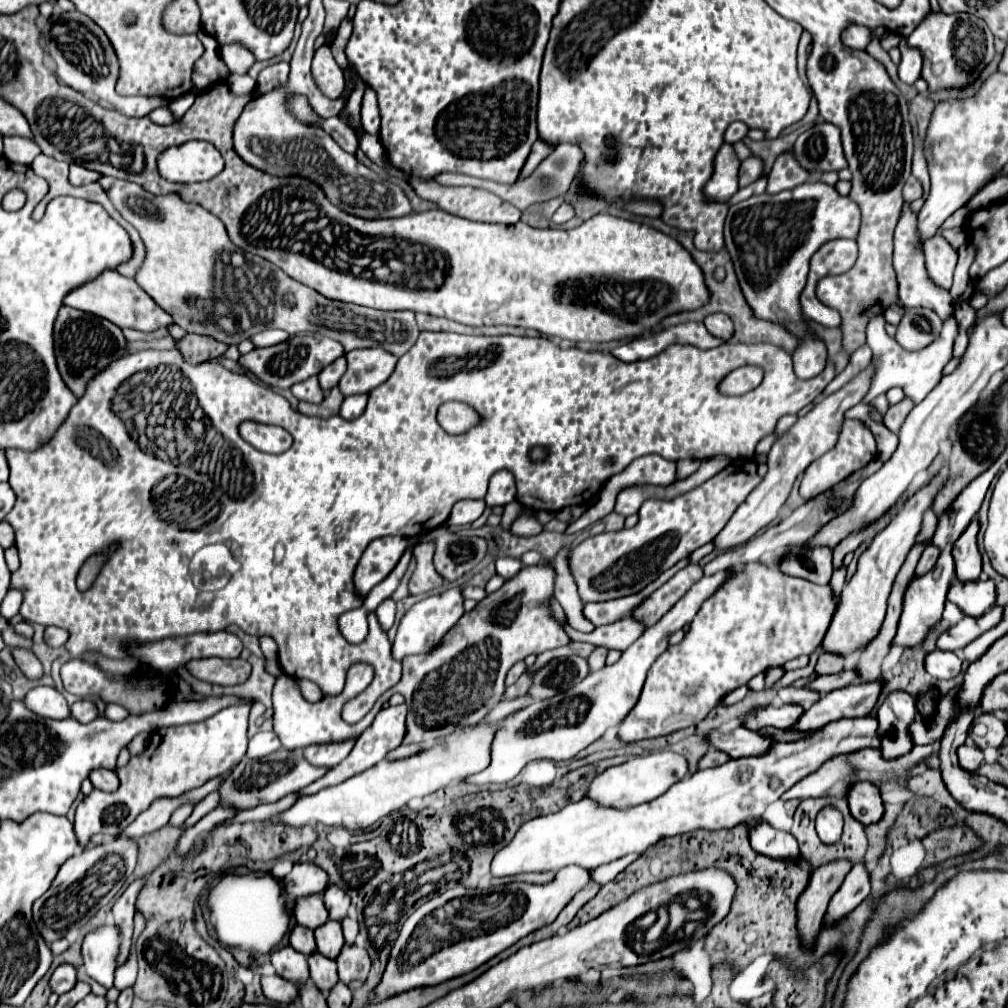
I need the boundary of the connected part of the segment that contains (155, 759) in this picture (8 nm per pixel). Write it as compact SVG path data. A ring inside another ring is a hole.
M238 703L222 709L220 713L190 725L166 727L154 731L154 737L148 743L148 749L140 753L140 757L132 757L128 765L116 767L116 775L120 779L120 787L112 793L104 793L94 789L86 795L76 811L76 837L80 845L86 845L90 835L118 835L126 825L130 825L144 809L152 805L154 799L160 797L180 797L206 781L226 773L234 763L240 763L246 755L248 745L248 713L252 703Z

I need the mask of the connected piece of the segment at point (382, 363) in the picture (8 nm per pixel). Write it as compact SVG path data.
M372 347L346 353L346 361L348 369L342 375L338 389L344 397L350 397L358 393L370 393L374 387L384 383L392 375L398 359L382 347Z

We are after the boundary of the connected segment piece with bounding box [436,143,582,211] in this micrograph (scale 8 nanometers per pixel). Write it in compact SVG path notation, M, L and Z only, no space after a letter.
M564 143L564 145L558 145L556 151L552 155L548 155L534 171L532 175L528 175L526 179L518 179L516 183L494 183L494 181L488 181L488 179L478 179L478 177L468 177L468 175L454 175L454 173L444 173L444 175L438 175L436 181L442 183L442 185L470 185L470 187L482 187L482 189L488 189L492 193L496 193L498 197L502 197L504 201L512 203L514 207L518 207L520 211L526 211L530 205L534 203L544 203L544 201L550 201L554 197L560 197L560 195L566 195L566 191L570 189L574 177L576 177L576 171L578 171L578 165L580 165L580 159L582 159L582 153L580 153L580 147L578 145L572 145L572 143Z

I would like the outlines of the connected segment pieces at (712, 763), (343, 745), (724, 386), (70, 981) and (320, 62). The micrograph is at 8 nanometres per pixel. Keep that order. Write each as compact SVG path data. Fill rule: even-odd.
M710 749L704 757L702 757L702 761L700 761L700 769L704 769L704 767L716 767L716 765L724 765L724 761L730 761L730 757L726 755L726 753L720 753L718 749Z
M356 737L352 741L338 741L332 745L310 745L304 749L304 757L312 763L312 765L320 765L320 767L336 767L342 759L348 757L348 753L352 751L356 743Z
M740 367L726 375L726 379L720 383L720 391L724 395L744 395L752 389L756 389L762 383L764 371L760 367Z
M60 965L50 979L50 987L56 995L62 995L66 991L70 991L76 985L76 969L72 965Z
M322 45L314 53L312 61L312 77L316 81L316 87L326 95L326 97L340 97L344 91L344 75L342 69L336 65L332 51L328 45Z

